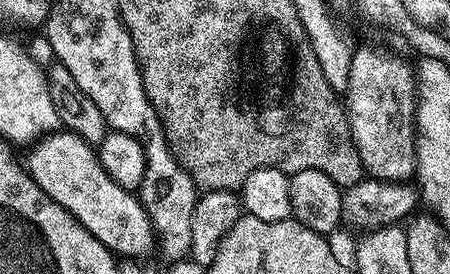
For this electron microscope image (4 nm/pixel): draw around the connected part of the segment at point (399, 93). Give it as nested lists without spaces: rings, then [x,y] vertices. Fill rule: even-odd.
[[[360,46],[353,51],[351,76],[343,95],[351,136],[370,179],[400,182],[414,177],[417,169],[417,75],[412,61],[385,46]]]

